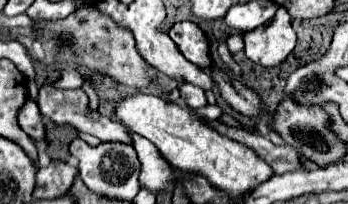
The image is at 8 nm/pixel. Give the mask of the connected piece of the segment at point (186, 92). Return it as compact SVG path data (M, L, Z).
M179 84L179 94L181 94L181 100L187 108L201 108L205 106L205 90L201 90L199 86L193 86L193 84Z

